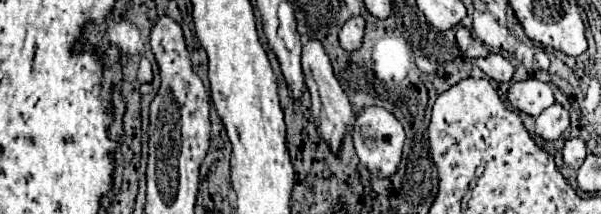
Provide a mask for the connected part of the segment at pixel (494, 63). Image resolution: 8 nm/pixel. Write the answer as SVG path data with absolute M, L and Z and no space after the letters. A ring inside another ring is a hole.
M491 53L483 59L477 59L477 67L481 71L485 71L491 79L495 79L497 83L503 83L503 81L511 81L513 77L513 65L509 59L505 59L503 55L499 53Z

